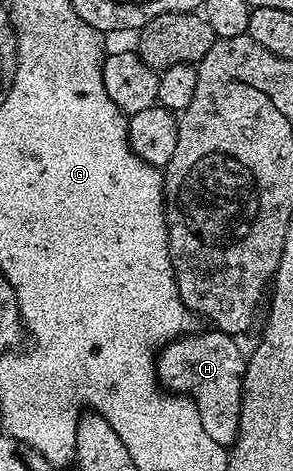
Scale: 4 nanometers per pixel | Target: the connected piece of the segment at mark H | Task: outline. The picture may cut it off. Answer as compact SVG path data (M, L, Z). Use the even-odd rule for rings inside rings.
M207 328L204 334L192 332L164 346L157 355L159 384L173 394L181 394L194 402L201 416L201 428L216 447L234 446L241 424L243 373L247 367L245 350L232 335Z

